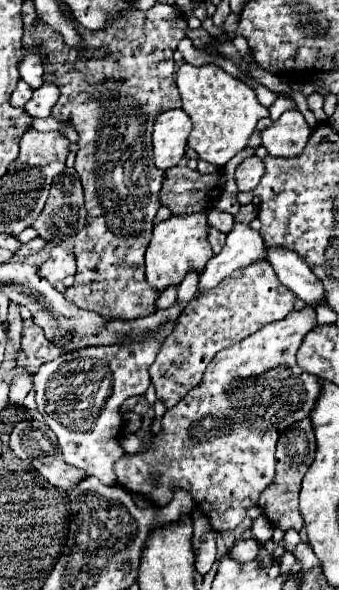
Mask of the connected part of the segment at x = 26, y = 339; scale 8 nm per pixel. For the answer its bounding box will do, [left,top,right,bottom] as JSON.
[18,324,64,374]

